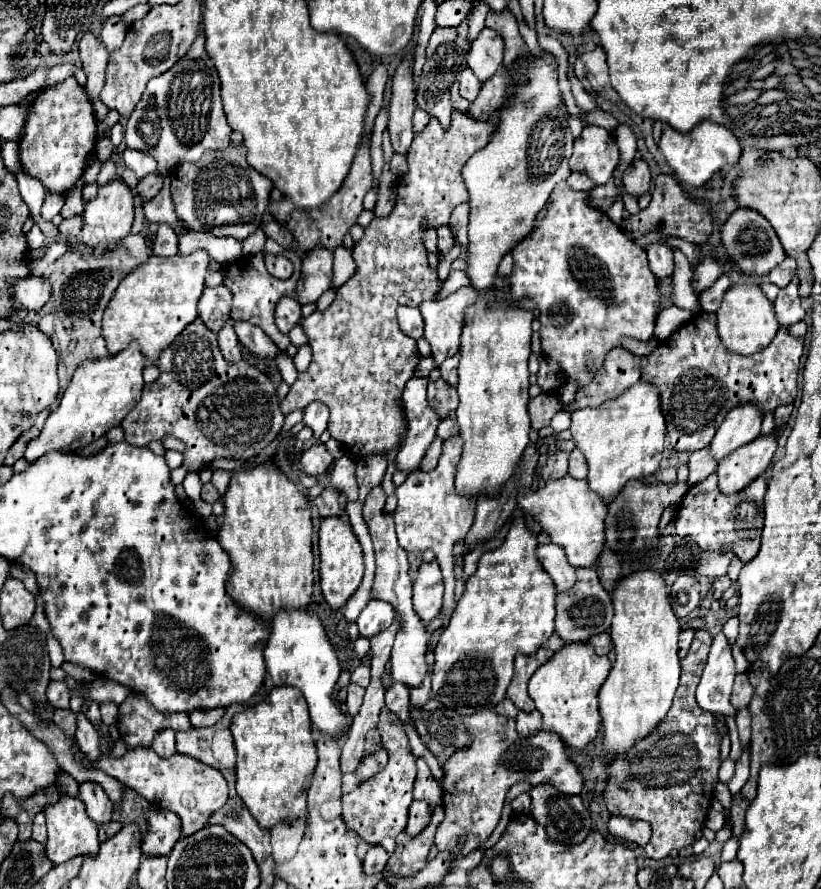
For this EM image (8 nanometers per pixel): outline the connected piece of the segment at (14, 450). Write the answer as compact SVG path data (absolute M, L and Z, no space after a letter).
M32 427L30 431L26 431L26 433L22 433L22 437L18 437L18 441L10 447L10 451L8 451L8 455L6 455L6 459L4 459L4 465L14 465L22 455L24 455L24 449L26 449L26 445L34 439L34 437L38 437L38 429L36 427Z

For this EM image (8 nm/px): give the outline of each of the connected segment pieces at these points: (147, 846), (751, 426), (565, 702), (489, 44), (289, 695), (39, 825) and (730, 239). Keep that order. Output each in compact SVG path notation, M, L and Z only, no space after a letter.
M146 809L144 817L148 829L142 837L142 853L148 857L166 857L182 837L178 815L166 809Z
M738 405L730 409L722 425L718 427L718 433L714 435L714 441L710 443L712 457L720 461L734 449L754 441L760 435L760 425L762 413L758 413L754 405Z
M566 643L542 667L538 667L530 677L528 693L536 709L542 713L544 731L558 733L572 749L584 749L600 729L598 689L606 681L610 667L608 657L596 655L594 647L586 643Z
M486 27L478 35L478 39L472 43L472 49L466 57L466 63L474 71L478 81L484 83L502 67L502 55L504 55L502 37L496 31Z
M272 689L258 705L232 717L230 731L236 745L236 791L264 827L306 819L306 795L316 767L306 699L298 689Z
M38 813L34 819L34 831L32 831L32 839L38 843L46 843L46 821L44 821L44 813Z
M736 209L728 217L728 221L722 227L722 243L738 269L742 269L748 275L756 275L760 279L766 279L766 275L786 259L782 243L772 225L760 213L750 209Z

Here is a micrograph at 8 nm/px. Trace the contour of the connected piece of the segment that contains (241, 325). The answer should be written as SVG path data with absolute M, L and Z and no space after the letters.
M234 321L234 329L238 335L238 341L258 359L268 361L268 359L276 359L280 349L262 333L262 329L248 325L248 321Z

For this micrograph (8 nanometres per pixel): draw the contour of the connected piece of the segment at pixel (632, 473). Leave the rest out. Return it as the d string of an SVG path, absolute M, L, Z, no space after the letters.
M632 385L622 395L600 407L586 407L572 413L570 425L576 447L588 461L588 485L594 493L610 499L630 479L650 477L662 461L666 423L660 409L660 393L654 385Z

